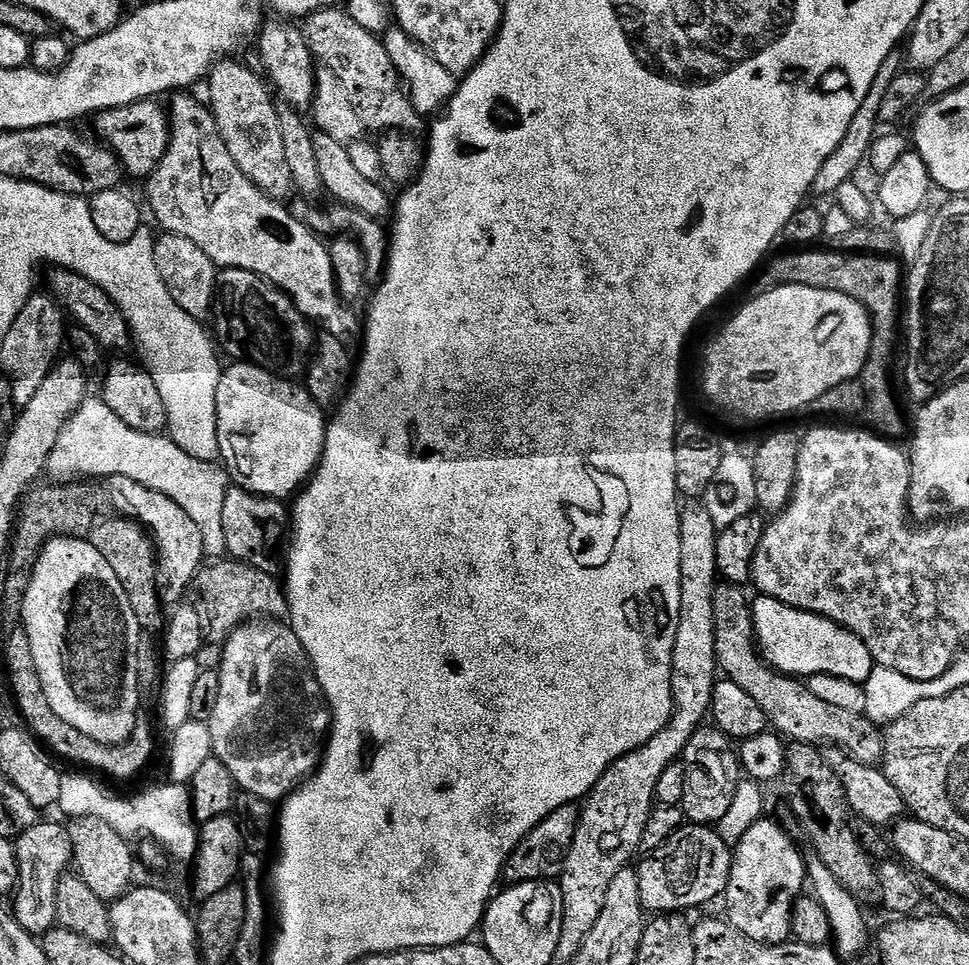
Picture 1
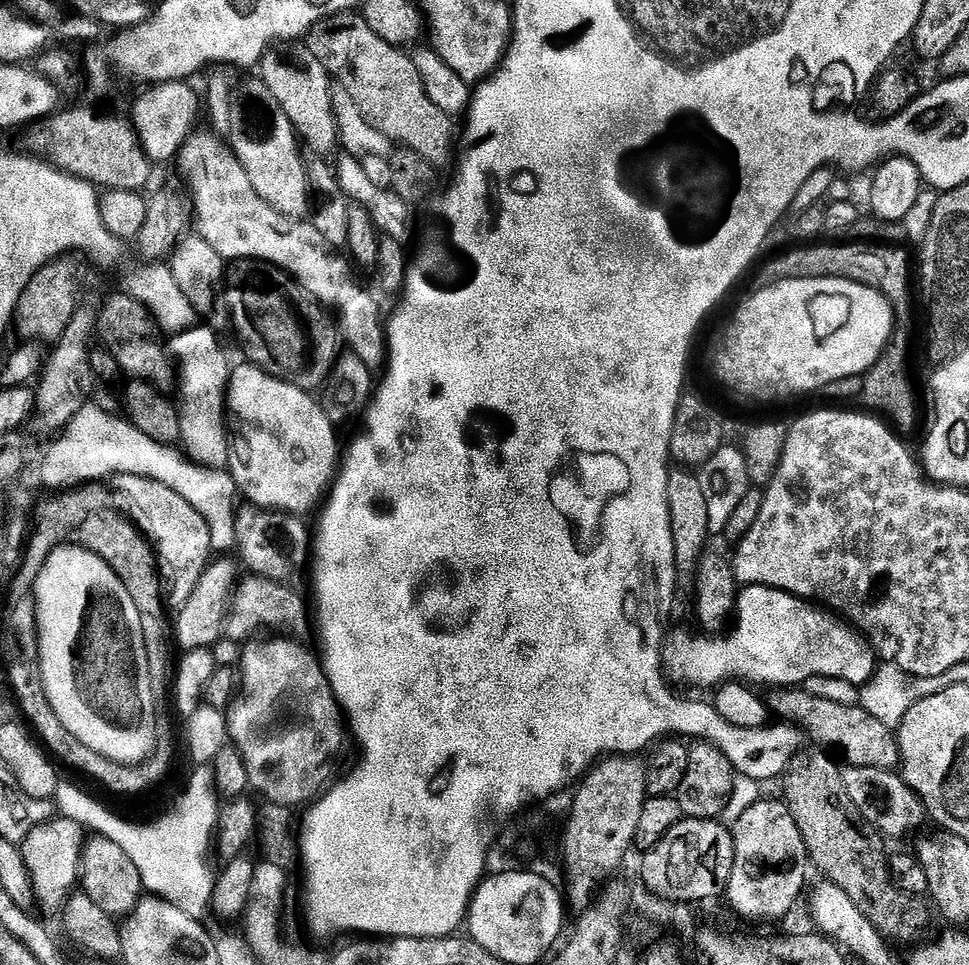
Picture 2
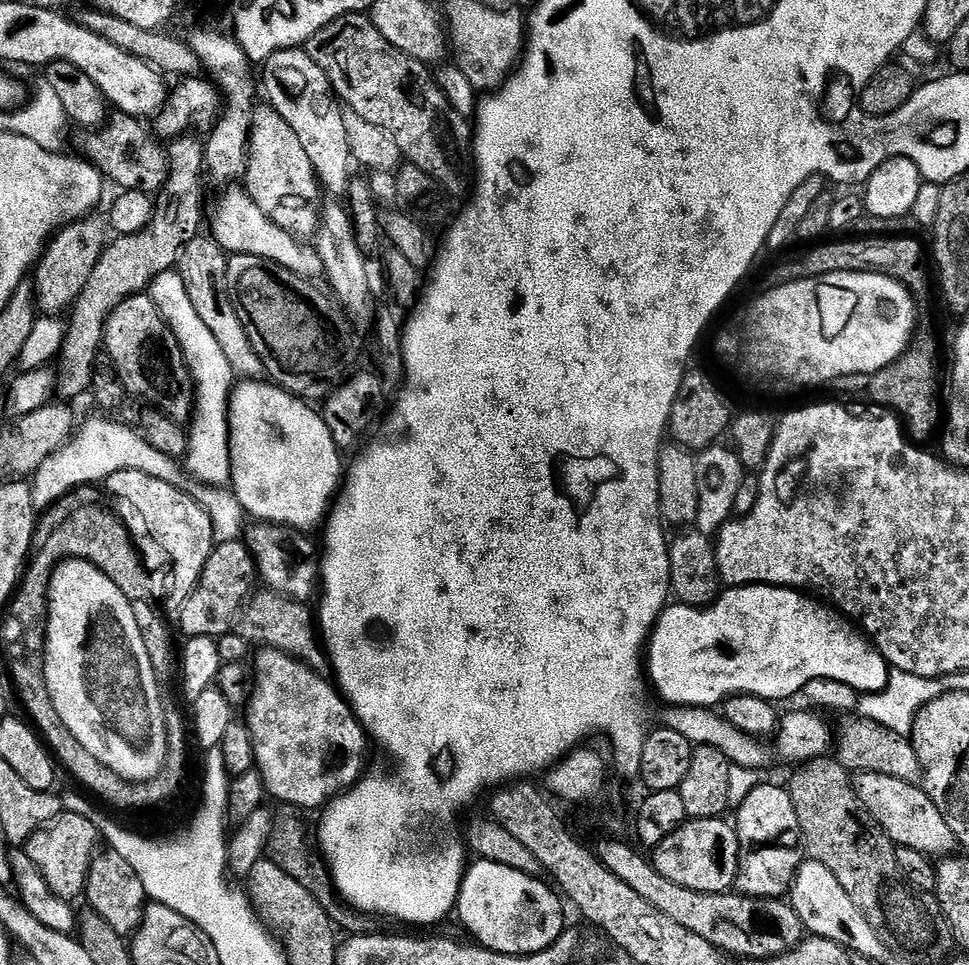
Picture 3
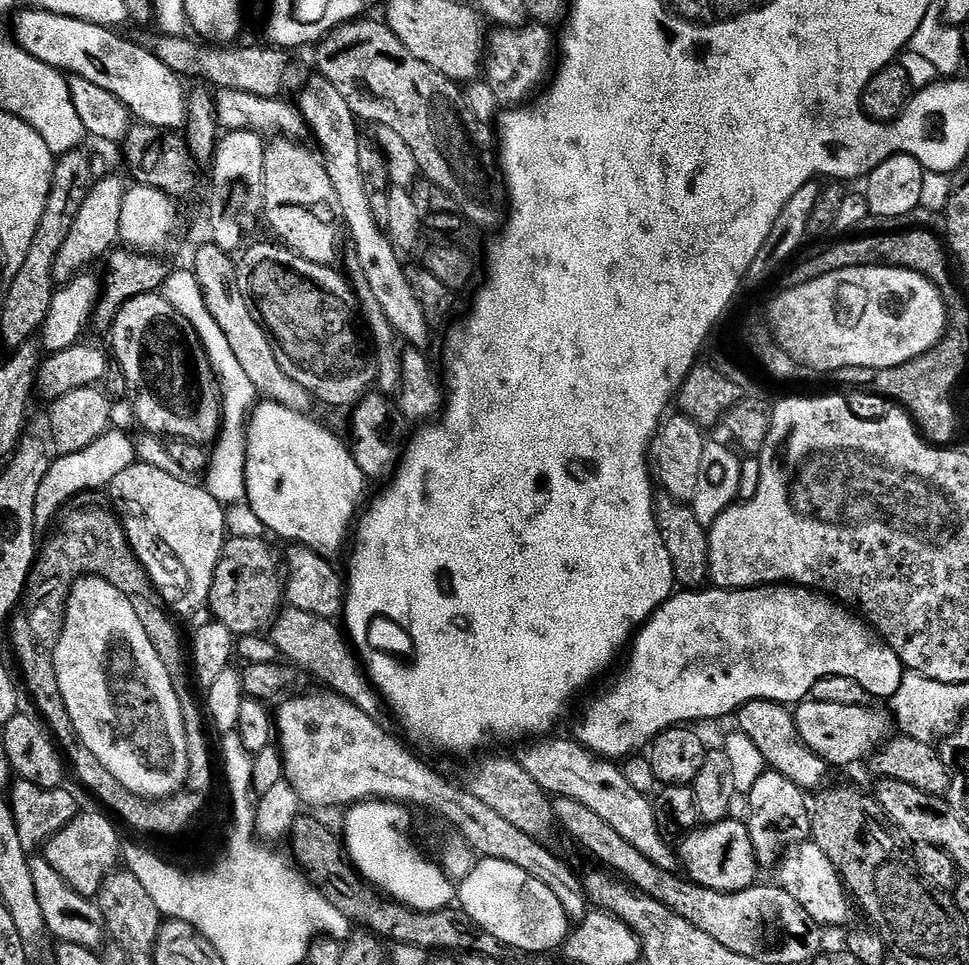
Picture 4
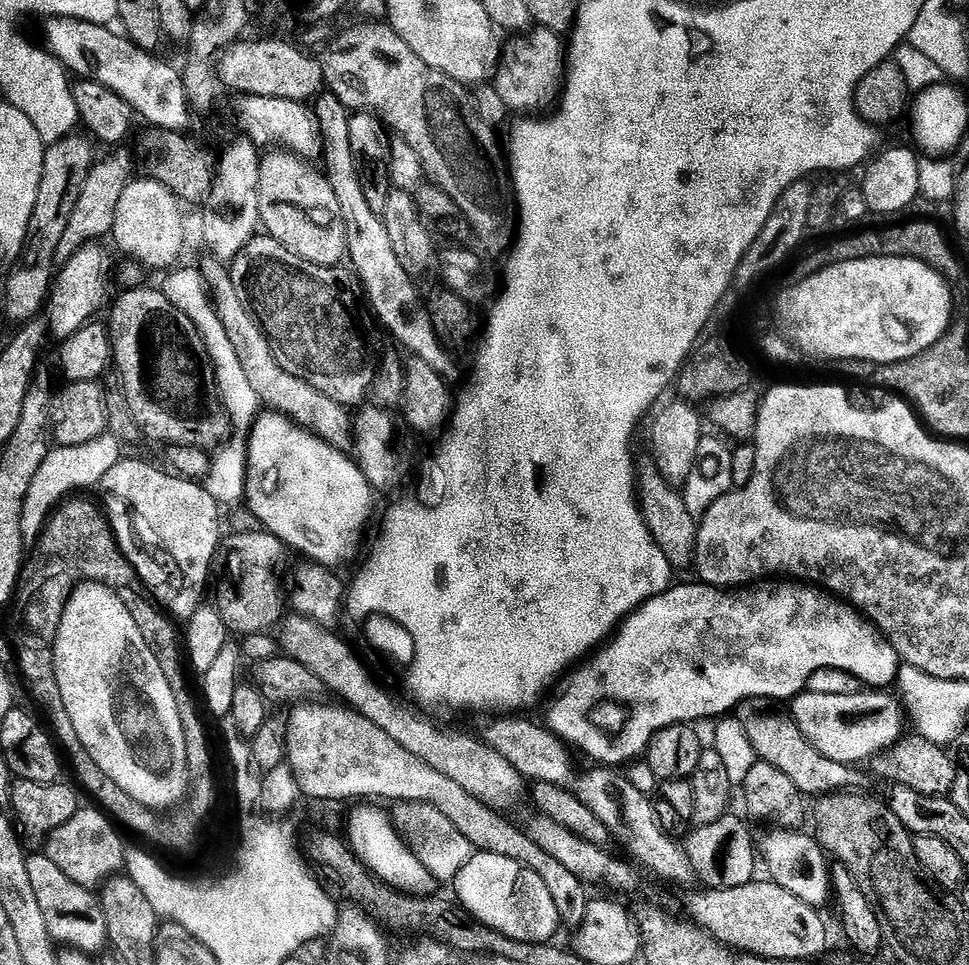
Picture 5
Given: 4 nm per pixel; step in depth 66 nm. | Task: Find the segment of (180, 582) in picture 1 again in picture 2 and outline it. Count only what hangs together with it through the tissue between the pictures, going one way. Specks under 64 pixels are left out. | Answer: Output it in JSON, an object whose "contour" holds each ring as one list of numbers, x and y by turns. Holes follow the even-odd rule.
{"contour":[[117,472,111,477,110,488,117,497,120,495,128,503,127,515,144,533,155,551,158,571,166,585,167,607,179,610,186,598,194,594,194,586,198,586,214,556,212,531,206,518,202,518,202,514,198,514,198,510,194,510,194,506,190,506,182,494,174,494,170,486,162,486,162,482,154,482,145,476]]}

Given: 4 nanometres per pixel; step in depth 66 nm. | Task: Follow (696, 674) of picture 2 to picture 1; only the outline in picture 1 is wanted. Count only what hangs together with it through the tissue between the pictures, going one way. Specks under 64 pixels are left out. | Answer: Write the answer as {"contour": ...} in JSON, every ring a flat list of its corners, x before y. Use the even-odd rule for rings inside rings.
{"contour":[[757,595,757,600,751,601,753,626,755,639,758,641,759,651,764,660,778,672,797,678,817,676,822,672,836,676,842,676,847,680,853,680,856,684,865,685,874,667,874,661,870,650,856,636,853,636,847,628,841,628,833,620,819,616,813,612,803,612,797,608,791,608,781,600,775,600,773,596]]}

